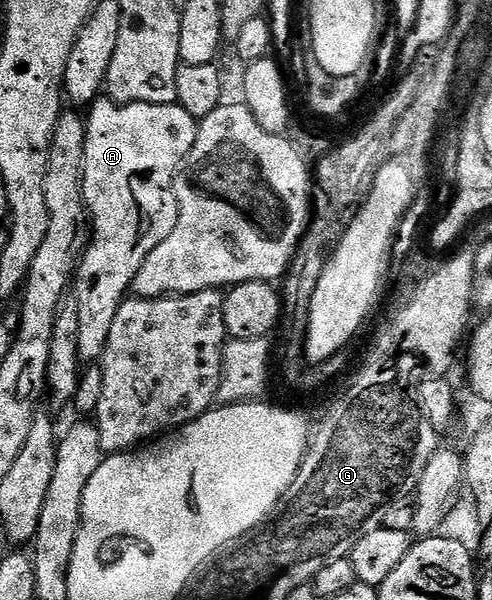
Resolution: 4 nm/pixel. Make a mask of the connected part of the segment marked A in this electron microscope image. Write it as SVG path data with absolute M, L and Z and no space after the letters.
M99 98L89 105L88 112L90 116L85 117L86 121L86 145L84 146L84 162L82 163L82 193L86 199L86 211L88 219L92 225L92 235L85 254L82 255L82 262L78 266L78 271L72 277L72 294L80 306L80 338L78 339L78 359L82 362L101 361L108 334L112 334L112 322L116 319L116 310L120 310L122 301L127 299L128 293L134 287L134 279L140 270L140 266L172 234L176 226L178 217L178 200L174 196L174 178L178 175L180 169L186 163L186 155L192 150L196 142L199 121L188 114L188 110L181 108L179 104L118 104L115 100L109 98Z

